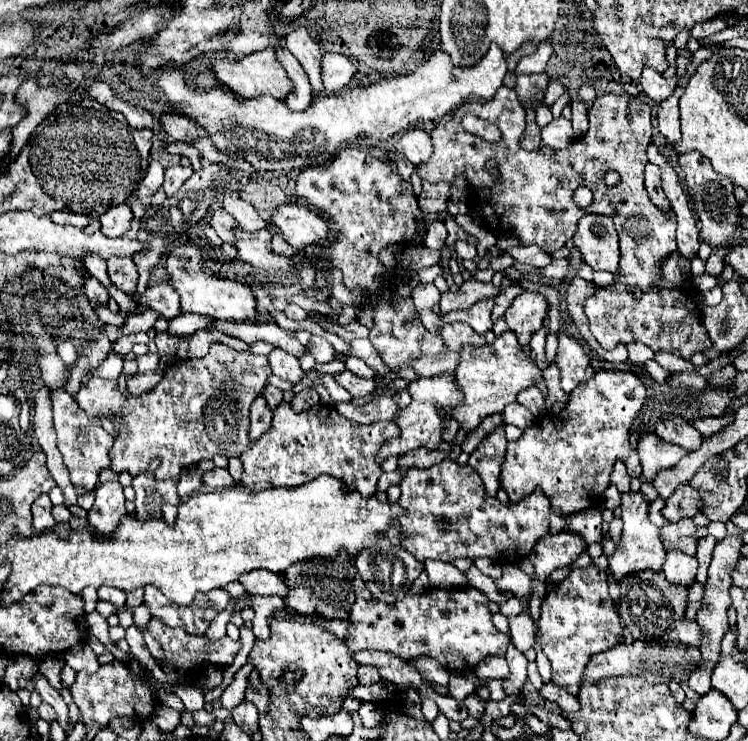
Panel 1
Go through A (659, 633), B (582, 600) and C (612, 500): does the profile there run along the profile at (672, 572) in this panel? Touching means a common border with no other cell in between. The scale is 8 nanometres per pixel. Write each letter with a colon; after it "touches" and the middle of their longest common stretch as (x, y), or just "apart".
A: touches (670, 582)
B: apart
C: apart

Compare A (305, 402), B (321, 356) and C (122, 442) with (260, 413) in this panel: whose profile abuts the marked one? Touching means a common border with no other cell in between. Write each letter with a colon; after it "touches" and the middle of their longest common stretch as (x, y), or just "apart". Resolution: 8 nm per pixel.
A: apart
B: apart
C: touches (249, 418)

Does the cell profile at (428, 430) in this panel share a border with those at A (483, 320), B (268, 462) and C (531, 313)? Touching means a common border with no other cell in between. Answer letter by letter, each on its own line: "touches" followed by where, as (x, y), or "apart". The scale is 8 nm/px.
A: apart
B: touches (387, 440)
C: apart

